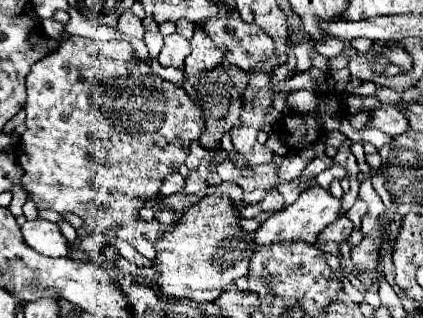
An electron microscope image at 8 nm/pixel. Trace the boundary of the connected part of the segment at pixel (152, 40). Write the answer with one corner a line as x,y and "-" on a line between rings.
150,16
146,18
146,22
144,22
144,28
146,28
144,42
146,42
146,46
148,46
148,52
150,52
150,56
152,56
152,58
156,58
156,56
158,56
158,52
162,50
164,38
162,38
162,34
160,34
158,26
154,24
154,20
150,20

